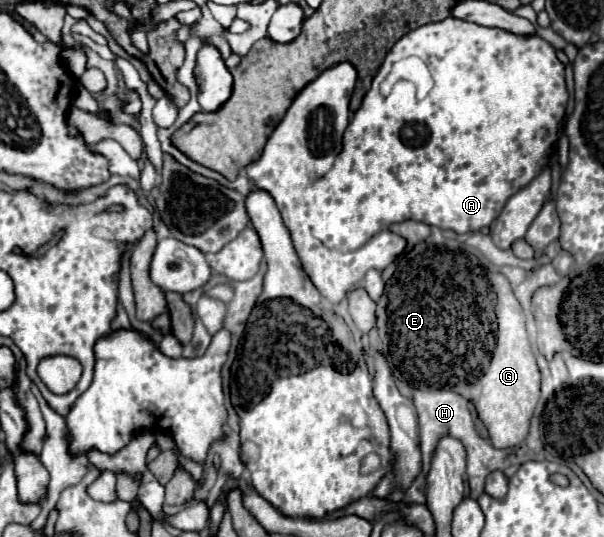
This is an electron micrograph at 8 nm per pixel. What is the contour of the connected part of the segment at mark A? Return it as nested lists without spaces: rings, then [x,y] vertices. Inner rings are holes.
[[[447,17],[443,21],[427,23],[423,27],[409,31],[387,53],[377,77],[373,79],[371,89],[363,97],[359,111],[353,115],[349,127],[345,129],[343,151],[333,161],[333,169],[327,171],[325,177],[319,179],[313,187],[315,189],[315,203],[313,203],[313,213],[311,213],[313,235],[325,247],[355,251],[357,247],[365,245],[377,231],[389,227],[391,223],[399,223],[399,221],[407,221],[407,219],[423,221],[427,225],[435,225],[441,229],[451,229],[455,233],[473,233],[473,231],[479,231],[481,227],[489,227],[495,221],[495,217],[501,213],[503,205],[507,203],[507,199],[511,195],[515,195],[519,189],[528,185],[547,165],[552,166],[557,161],[557,150],[553,150],[551,145],[557,139],[557,125],[559,125],[557,115],[565,113],[567,101],[569,101],[569,91],[565,85],[565,67],[557,59],[555,49],[541,37],[519,37],[519,35],[507,33],[503,29],[483,27],[483,25],[469,23],[469,21],[463,21],[457,17]],[[393,89],[403,89],[403,93],[415,91],[417,99],[395,97],[391,93]]]

